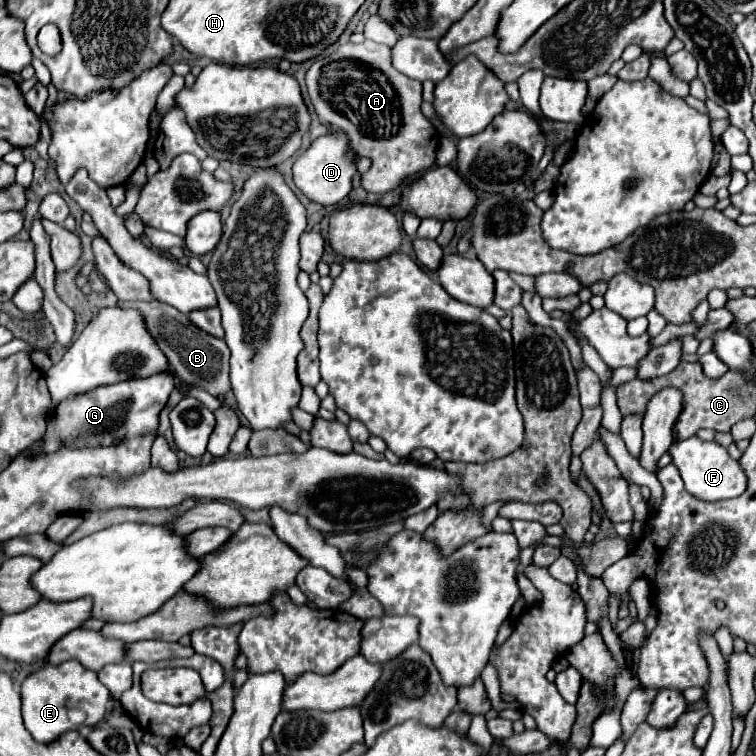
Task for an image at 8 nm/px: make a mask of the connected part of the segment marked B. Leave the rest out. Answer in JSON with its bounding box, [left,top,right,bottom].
[118,301,230,397]

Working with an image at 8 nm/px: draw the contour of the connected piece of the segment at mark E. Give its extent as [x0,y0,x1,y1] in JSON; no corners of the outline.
[20,661,110,743]

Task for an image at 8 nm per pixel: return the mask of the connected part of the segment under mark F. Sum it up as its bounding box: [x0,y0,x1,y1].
[668,437,748,501]

